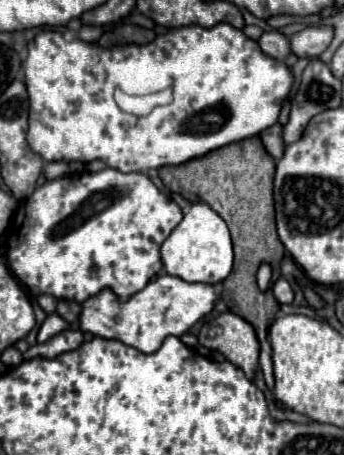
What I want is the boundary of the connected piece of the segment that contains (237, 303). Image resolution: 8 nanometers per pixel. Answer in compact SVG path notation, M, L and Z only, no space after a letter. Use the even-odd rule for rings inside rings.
M250 137L238 143L230 143L206 157L192 159L178 167L162 167L162 183L172 191L180 193L192 203L208 203L228 225L234 243L234 269L226 279L226 289L234 301L234 309L240 317L254 325L260 341L268 335L268 311L278 309L278 303L272 301L270 293L260 293L254 277L262 263L278 267L284 259L284 245L278 241L276 223L274 223L274 199L272 199L272 179L274 179L274 159L262 149L258 137ZM242 287L242 289L240 289ZM254 315L254 317L252 317Z

